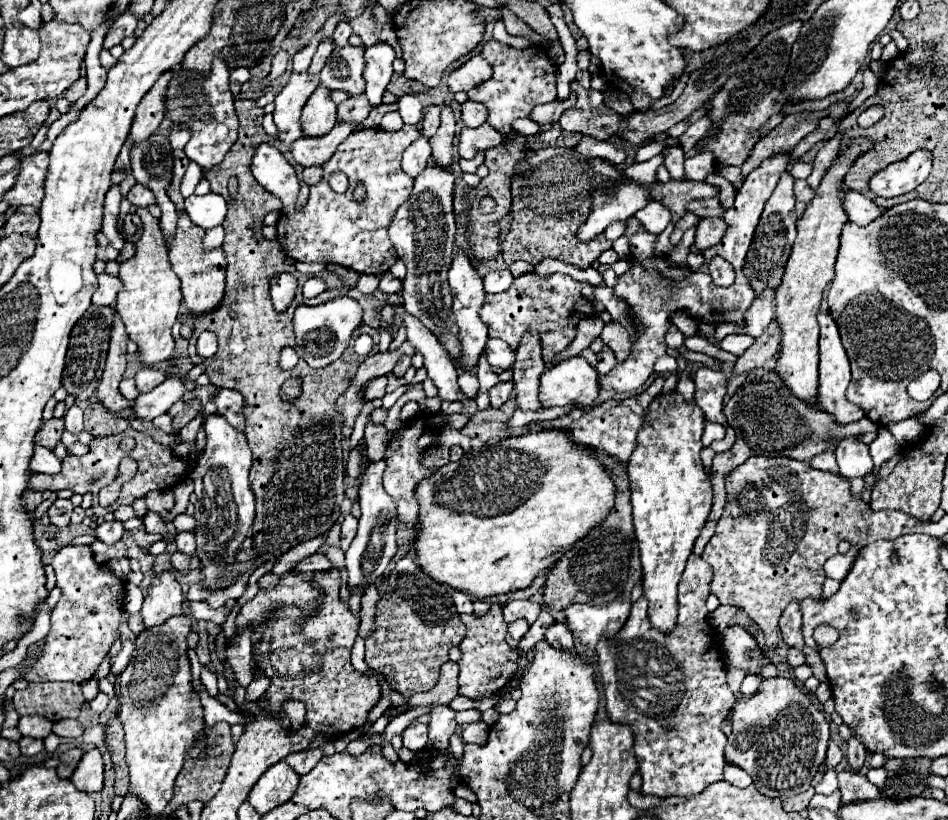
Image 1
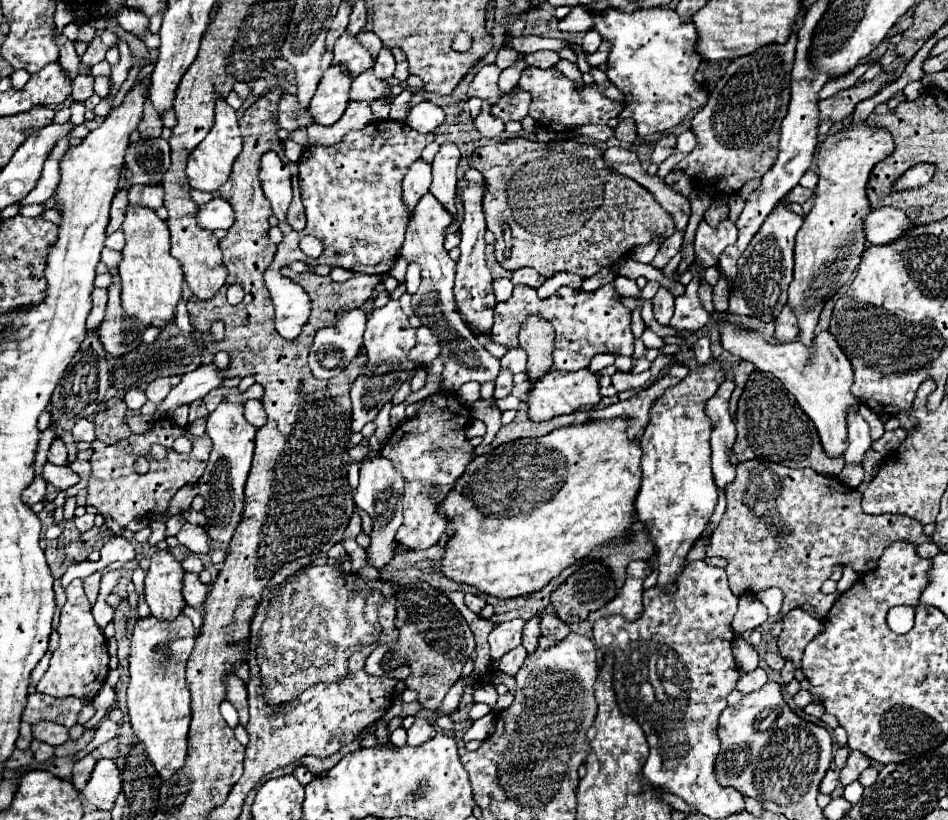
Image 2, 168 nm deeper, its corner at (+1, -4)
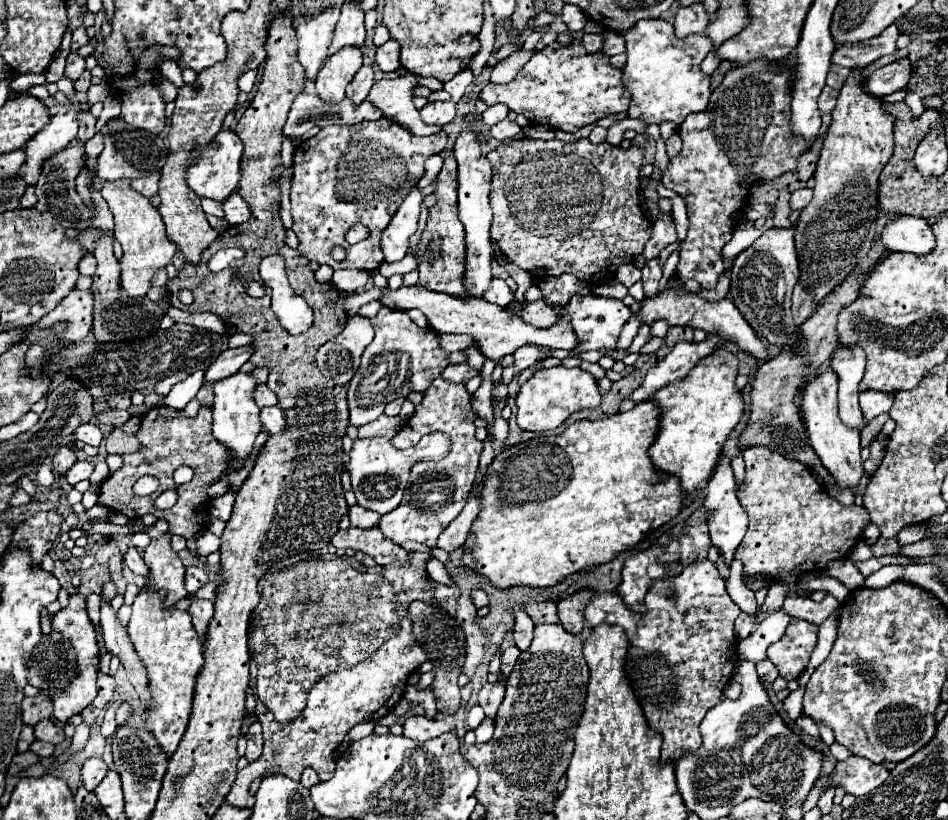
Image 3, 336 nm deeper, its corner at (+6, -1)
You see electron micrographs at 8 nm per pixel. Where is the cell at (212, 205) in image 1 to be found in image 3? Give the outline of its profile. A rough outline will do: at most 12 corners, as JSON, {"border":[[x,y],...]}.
{"border":[[238,193],[222,201],[230,225],[250,219],[250,209]]}

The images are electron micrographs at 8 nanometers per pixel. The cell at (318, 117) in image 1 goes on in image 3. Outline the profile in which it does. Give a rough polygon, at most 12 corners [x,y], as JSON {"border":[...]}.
{"border":[[354,47],[334,53],[316,77],[322,101],[342,101],[362,67]]}

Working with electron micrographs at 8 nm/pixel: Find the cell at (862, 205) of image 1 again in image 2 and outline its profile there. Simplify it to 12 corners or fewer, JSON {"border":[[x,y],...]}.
{"border":[[897,208],[865,216],[869,244],[891,244],[911,228]]}

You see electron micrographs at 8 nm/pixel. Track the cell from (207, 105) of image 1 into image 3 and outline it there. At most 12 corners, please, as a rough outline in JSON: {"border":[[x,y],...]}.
{"border":[[222,127],[186,169],[198,197],[224,201],[240,181],[242,143]]}

